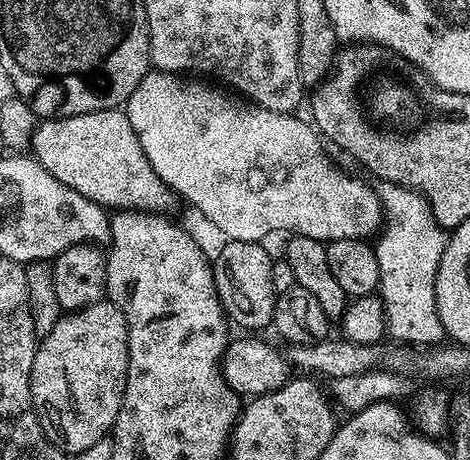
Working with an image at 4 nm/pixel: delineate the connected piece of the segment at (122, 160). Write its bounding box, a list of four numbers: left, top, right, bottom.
[29,108,177,214]

